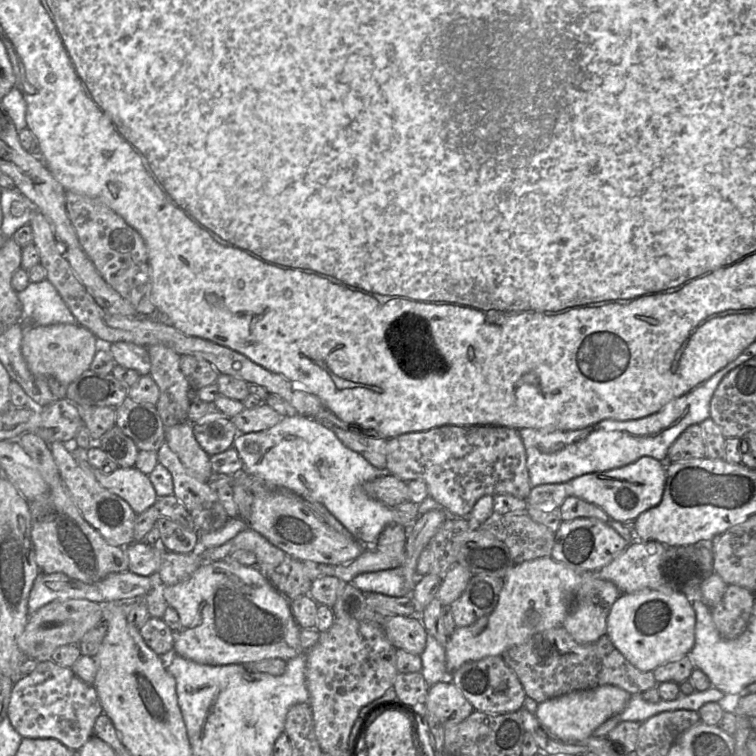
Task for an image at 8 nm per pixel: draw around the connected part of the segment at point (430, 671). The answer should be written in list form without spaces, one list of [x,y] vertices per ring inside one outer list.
[[[428,634],[426,647],[420,657],[420,673],[429,686],[438,682],[451,682],[451,673],[446,667],[445,648],[432,635]]]

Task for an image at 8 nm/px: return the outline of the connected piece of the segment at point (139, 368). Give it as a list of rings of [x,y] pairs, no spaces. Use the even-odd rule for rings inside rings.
[[[115,342],[102,347],[108,349],[117,365],[133,369],[141,376],[151,376],[151,361],[147,347],[130,342]]]

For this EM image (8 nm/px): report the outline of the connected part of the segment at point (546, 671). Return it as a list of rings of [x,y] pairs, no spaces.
[[[562,626],[536,633],[522,644],[505,650],[501,656],[517,675],[526,696],[537,703],[603,685],[617,686],[632,695],[659,684],[652,671],[641,671],[633,666],[606,635],[596,642],[579,644]]]

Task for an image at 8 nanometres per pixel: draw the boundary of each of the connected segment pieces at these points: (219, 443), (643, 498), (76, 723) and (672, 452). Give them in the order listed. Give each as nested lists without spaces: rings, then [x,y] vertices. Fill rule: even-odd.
[[[225,415],[206,416],[193,424],[195,438],[201,448],[209,455],[215,455],[233,447],[239,431],[232,419]]]
[[[644,456],[620,468],[584,474],[565,483],[533,487],[525,499],[527,508],[528,506],[539,509],[559,508],[566,498],[574,496],[595,504],[610,519],[632,525],[640,514],[661,502],[667,479],[666,464],[667,462]]]
[[[52,660],[41,661],[31,674],[14,684],[7,717],[22,738],[52,738],[78,752],[93,736],[96,719],[103,714],[96,690],[81,681],[71,668]]]
[[[699,424],[689,426],[668,450],[668,462],[687,461],[706,457],[703,431]]]

